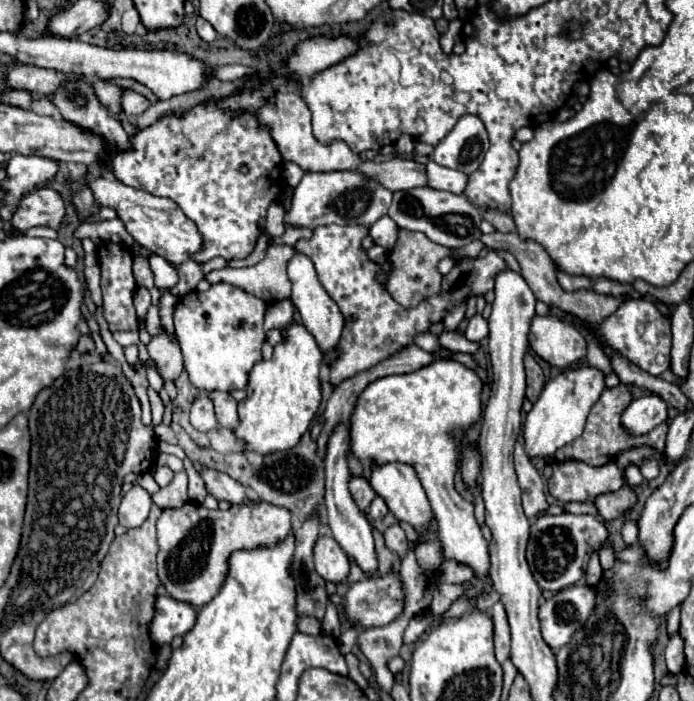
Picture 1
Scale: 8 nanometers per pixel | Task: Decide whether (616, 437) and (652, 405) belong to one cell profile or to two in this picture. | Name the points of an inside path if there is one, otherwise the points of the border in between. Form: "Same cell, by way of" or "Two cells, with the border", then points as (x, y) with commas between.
Two cells, with the border (633, 400), (622, 412), (620, 418), (620, 424), (625, 428), (625, 431), (640, 437), (651, 432), (656, 426), (667, 422)

